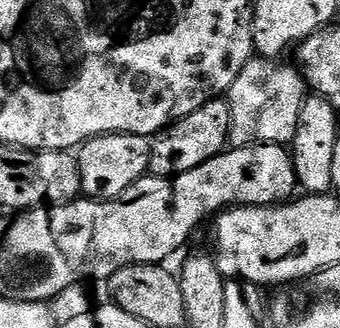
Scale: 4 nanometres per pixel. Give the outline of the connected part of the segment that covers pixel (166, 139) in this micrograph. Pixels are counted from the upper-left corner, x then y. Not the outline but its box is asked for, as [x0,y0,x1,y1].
[148,98,231,176]

